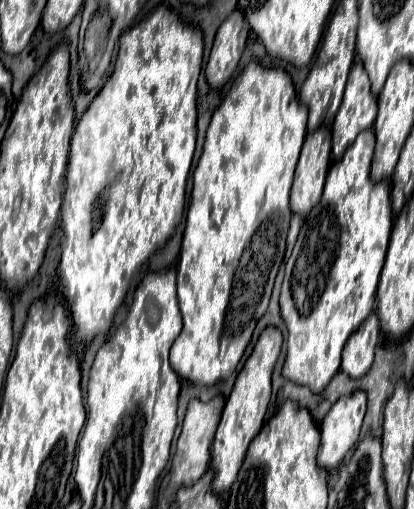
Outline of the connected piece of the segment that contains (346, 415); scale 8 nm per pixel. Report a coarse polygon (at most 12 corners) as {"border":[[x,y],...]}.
{"border":[[365,392],[341,396],[321,422],[317,464],[333,472],[357,444]]}

